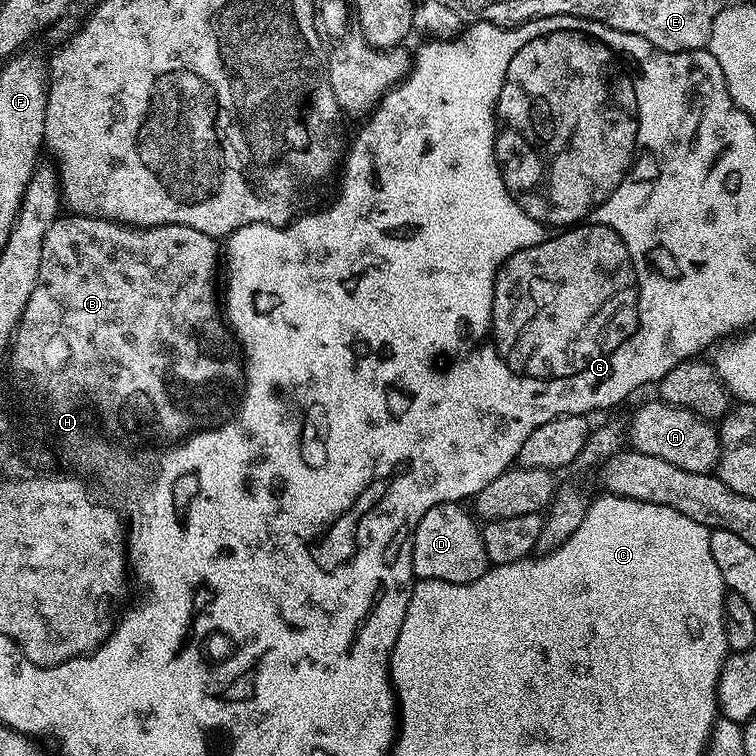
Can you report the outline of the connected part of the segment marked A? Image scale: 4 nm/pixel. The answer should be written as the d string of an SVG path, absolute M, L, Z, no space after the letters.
M653 398L648 408L640 408L633 414L632 425L628 424L626 428L626 436L629 441L632 439L631 447L635 451L662 458L674 466L682 466L682 470L711 473L720 463L720 433L717 425L691 412L689 408L676 408L672 404L665 404L659 398Z

